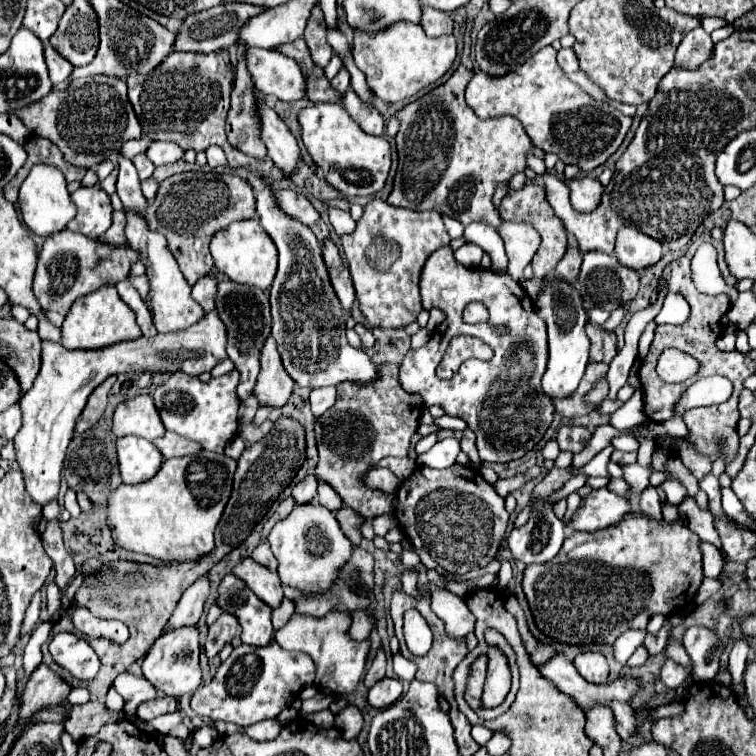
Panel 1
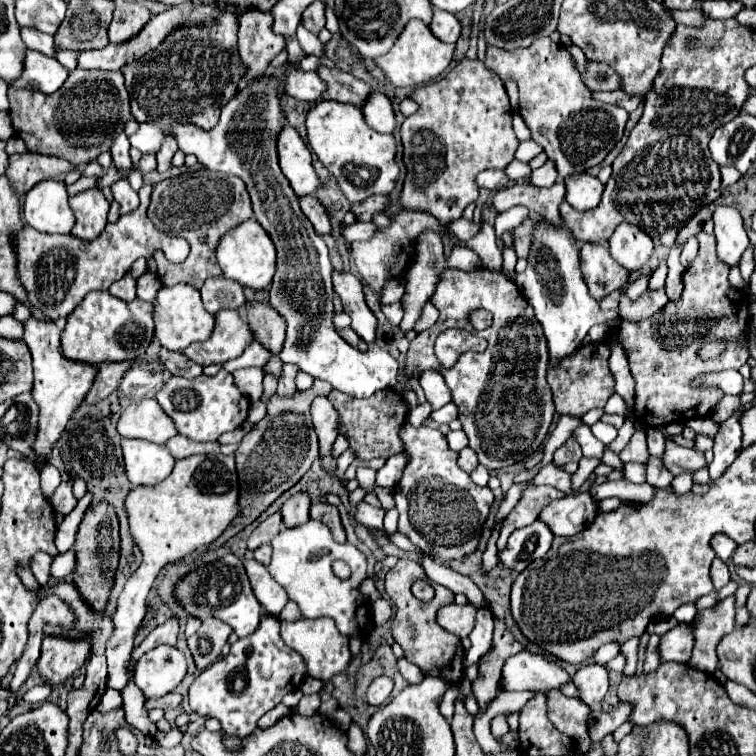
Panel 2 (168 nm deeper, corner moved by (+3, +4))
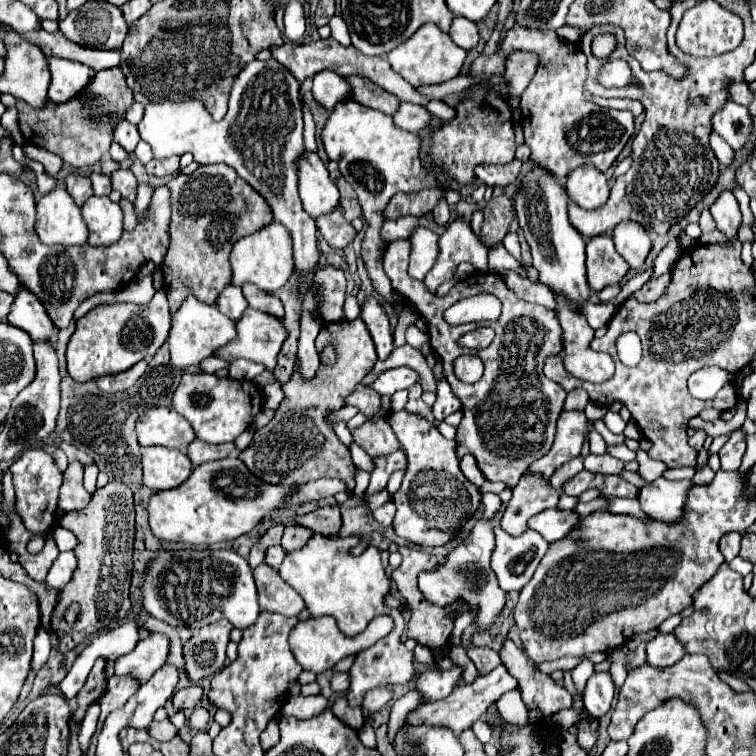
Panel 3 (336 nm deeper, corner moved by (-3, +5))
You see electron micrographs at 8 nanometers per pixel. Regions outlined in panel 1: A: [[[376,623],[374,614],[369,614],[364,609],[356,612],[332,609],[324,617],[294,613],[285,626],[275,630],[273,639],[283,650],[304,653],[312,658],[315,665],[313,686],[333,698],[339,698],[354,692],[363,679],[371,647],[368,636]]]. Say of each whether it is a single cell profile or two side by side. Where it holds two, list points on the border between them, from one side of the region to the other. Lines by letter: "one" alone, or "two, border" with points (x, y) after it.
A: two, border (351, 612), (348, 634), (356, 640), (368, 638)

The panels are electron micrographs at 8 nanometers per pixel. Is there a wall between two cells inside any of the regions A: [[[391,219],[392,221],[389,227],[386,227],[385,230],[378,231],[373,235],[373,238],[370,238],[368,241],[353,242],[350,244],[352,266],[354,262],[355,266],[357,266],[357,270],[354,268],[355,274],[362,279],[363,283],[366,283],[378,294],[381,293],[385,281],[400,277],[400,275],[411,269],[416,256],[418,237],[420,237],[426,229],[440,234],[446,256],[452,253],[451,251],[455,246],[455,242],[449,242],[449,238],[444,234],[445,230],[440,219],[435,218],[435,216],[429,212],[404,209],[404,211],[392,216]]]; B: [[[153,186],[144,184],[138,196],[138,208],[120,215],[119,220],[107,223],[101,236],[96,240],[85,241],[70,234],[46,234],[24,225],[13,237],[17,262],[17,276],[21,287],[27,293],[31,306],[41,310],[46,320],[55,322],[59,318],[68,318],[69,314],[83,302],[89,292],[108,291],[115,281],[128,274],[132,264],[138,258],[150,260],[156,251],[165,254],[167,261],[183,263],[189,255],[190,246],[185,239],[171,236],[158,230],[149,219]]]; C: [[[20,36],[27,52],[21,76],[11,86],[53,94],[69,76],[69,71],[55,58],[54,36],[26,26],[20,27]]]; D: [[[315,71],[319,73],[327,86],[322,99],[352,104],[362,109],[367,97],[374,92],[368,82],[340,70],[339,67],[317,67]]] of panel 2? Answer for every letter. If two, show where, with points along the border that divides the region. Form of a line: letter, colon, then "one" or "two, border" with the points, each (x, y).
A: one
B: one
C: two, border (27, 49), (40, 51), (54, 57)
D: one

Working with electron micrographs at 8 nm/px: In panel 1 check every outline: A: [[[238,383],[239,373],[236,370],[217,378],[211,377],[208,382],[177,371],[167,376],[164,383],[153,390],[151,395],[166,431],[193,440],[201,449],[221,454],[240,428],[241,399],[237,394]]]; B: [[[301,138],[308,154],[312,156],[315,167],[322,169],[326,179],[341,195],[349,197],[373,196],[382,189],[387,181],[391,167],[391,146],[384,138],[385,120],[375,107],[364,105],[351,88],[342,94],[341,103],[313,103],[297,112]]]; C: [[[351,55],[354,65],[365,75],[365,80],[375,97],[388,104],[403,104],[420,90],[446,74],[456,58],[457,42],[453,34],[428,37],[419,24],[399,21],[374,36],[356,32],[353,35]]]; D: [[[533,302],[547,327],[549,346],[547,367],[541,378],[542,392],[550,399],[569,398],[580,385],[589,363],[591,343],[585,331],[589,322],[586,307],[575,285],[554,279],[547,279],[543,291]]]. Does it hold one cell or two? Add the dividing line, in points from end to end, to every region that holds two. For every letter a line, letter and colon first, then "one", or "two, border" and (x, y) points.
A: one
B: two, border (341, 103), (343, 109), (366, 132), (372, 135), (383, 135)
C: one
D: one

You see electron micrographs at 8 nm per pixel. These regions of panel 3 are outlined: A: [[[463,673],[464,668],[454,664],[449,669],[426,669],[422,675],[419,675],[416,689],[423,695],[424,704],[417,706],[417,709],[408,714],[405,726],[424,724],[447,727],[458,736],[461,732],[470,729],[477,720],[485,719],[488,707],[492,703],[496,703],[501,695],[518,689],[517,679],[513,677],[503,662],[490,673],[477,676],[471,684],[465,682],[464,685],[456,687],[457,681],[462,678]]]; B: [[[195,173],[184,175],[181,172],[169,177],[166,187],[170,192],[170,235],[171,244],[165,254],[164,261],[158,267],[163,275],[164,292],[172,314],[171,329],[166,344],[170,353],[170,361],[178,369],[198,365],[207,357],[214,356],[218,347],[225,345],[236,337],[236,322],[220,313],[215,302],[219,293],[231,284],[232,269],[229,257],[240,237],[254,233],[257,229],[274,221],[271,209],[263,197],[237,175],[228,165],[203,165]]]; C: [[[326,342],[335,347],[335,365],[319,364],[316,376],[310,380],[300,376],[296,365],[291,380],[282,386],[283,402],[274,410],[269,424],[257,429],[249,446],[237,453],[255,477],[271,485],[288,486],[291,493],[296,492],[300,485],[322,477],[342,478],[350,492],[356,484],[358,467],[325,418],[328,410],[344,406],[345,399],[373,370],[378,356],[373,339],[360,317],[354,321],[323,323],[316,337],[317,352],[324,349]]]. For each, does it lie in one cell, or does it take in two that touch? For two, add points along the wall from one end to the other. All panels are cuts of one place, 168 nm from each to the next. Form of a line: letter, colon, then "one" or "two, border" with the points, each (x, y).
A: two, border (455, 686), (443, 698), (424, 702)
B: two, border (213, 304), (204, 302), (190, 293), (172, 314)
C: one

